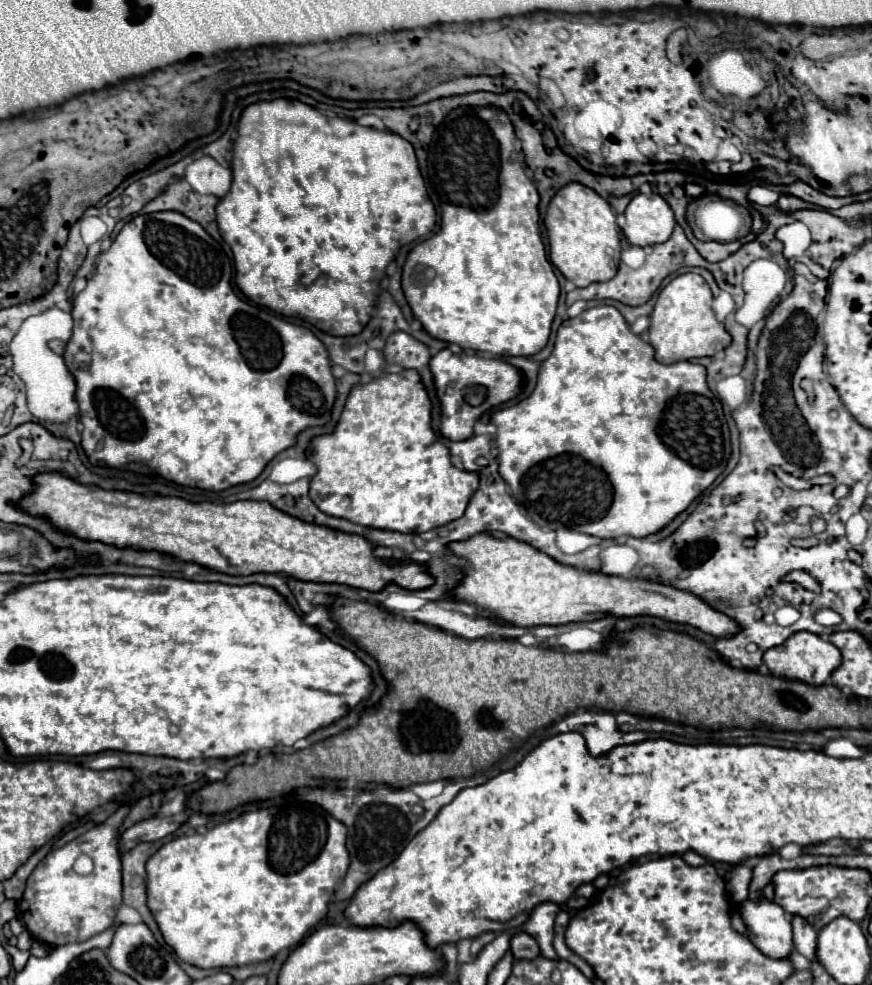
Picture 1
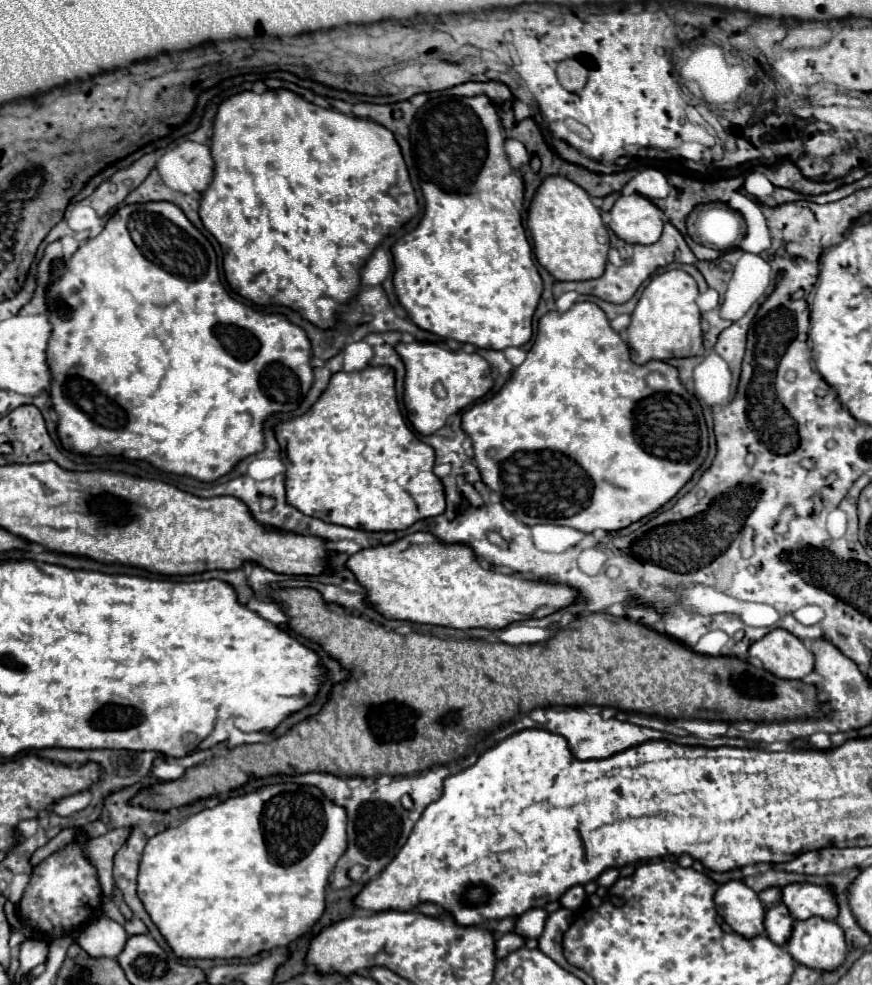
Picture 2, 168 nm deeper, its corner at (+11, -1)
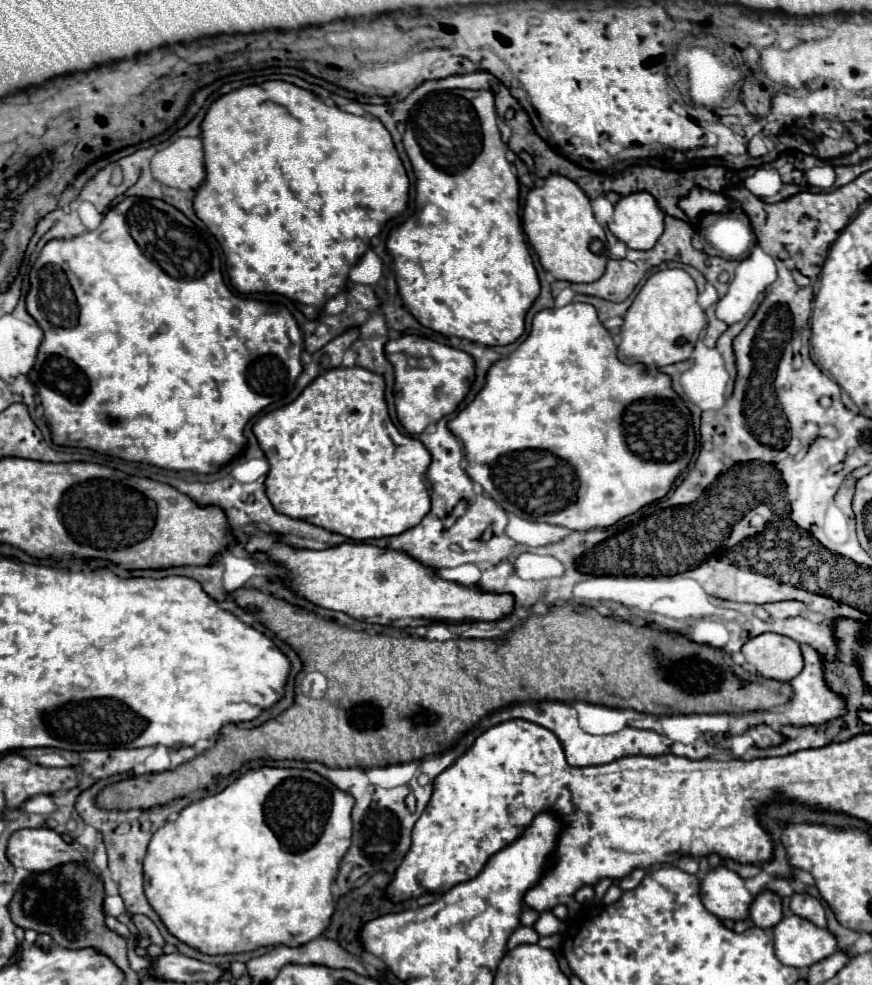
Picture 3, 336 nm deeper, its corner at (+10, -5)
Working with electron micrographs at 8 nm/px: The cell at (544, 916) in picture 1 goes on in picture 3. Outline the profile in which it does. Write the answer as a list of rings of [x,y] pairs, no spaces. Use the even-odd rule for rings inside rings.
[[[544,911],[544,913],[540,915],[540,919],[536,921],[534,929],[538,931],[540,937],[546,937],[546,935],[562,933],[562,931],[564,931],[564,923],[562,923],[552,911]]]

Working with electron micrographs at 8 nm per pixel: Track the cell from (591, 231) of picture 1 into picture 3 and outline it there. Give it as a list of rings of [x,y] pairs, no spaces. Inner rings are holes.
[[[548,175],[542,187],[530,189],[522,211],[522,223],[542,267],[550,271],[554,279],[592,283],[594,279],[602,277],[608,261],[606,233],[594,219],[590,199],[574,181],[564,175]]]

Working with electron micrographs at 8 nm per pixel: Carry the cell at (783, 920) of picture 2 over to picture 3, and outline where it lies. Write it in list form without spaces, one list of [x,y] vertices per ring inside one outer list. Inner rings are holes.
[[[770,889],[758,891],[754,895],[752,903],[750,903],[750,919],[758,927],[772,927],[772,925],[776,925],[782,919],[780,895],[770,891]]]

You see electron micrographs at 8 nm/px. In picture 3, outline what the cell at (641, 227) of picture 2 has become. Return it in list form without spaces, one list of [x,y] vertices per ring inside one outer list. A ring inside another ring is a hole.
[[[636,191],[620,197],[608,229],[630,249],[652,249],[664,231],[664,213],[650,193]]]

